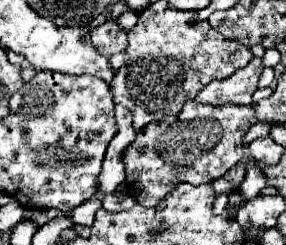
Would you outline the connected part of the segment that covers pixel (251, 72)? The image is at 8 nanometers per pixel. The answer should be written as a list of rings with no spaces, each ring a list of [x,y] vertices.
[[[252,58],[248,66],[236,70],[232,76],[224,80],[212,80],[196,94],[196,102],[200,104],[252,104],[252,94],[256,92],[256,82],[262,72],[260,58]]]

